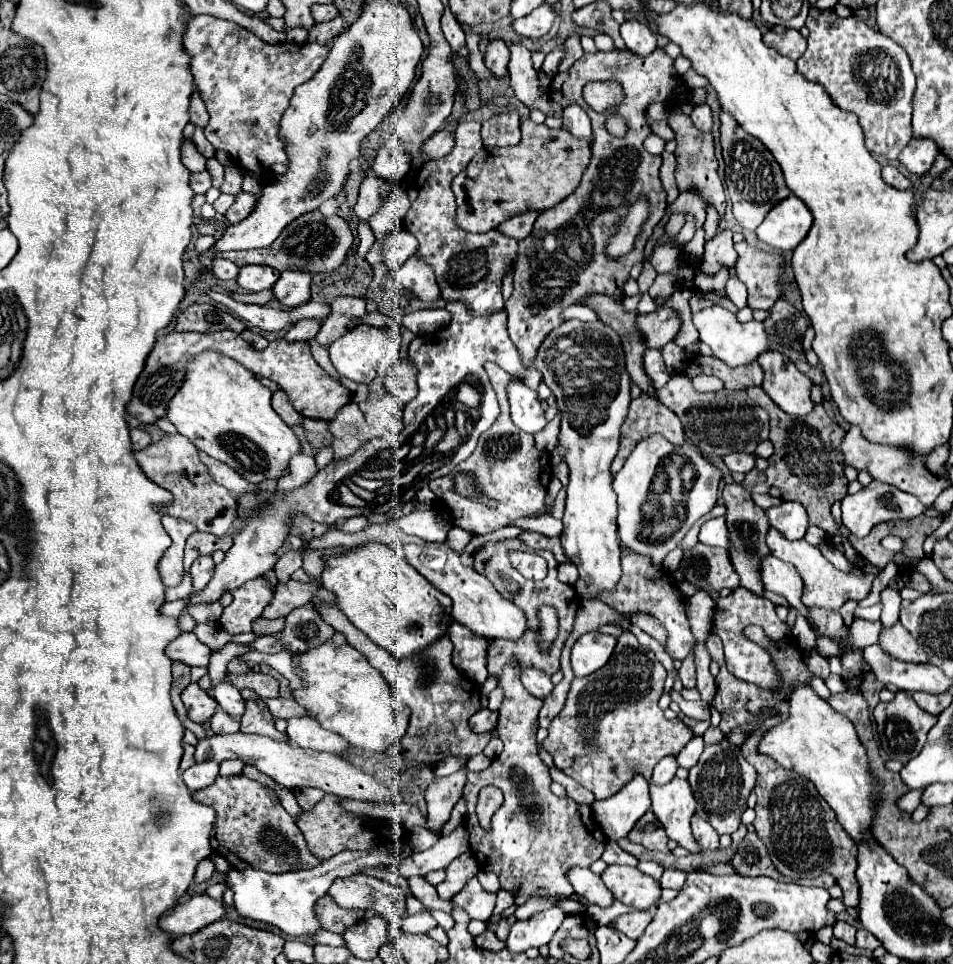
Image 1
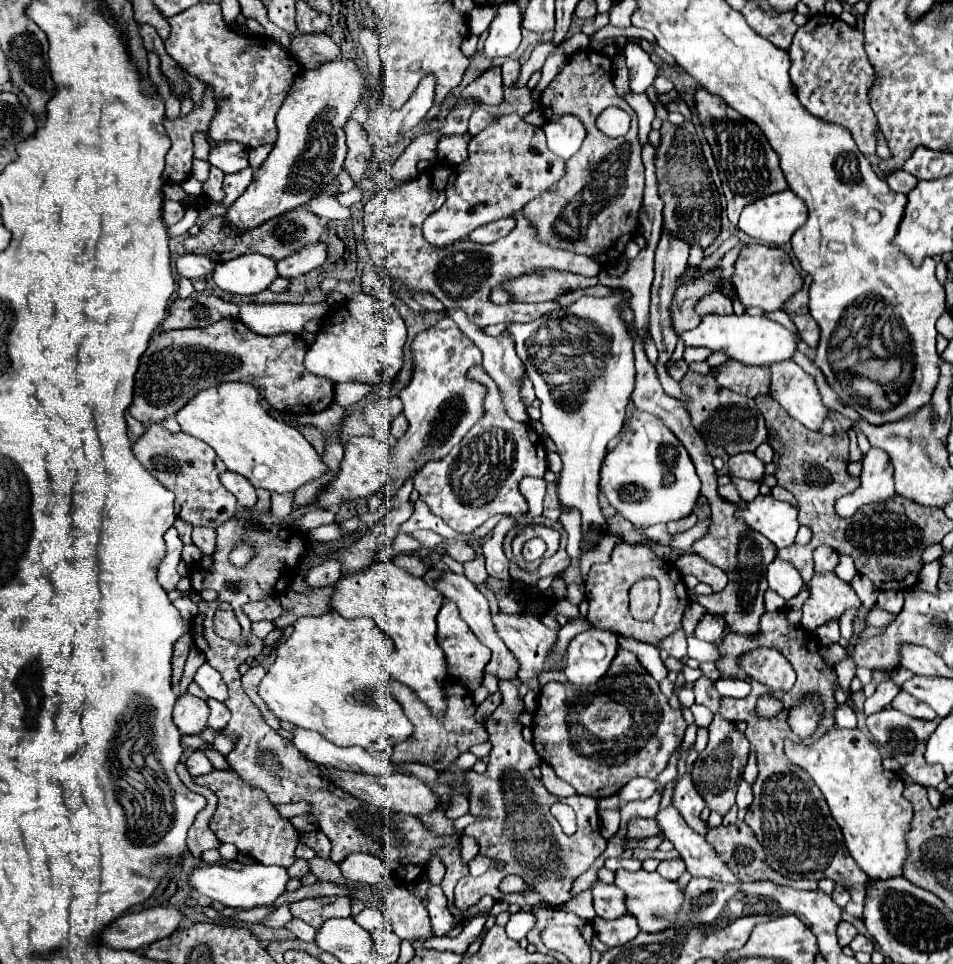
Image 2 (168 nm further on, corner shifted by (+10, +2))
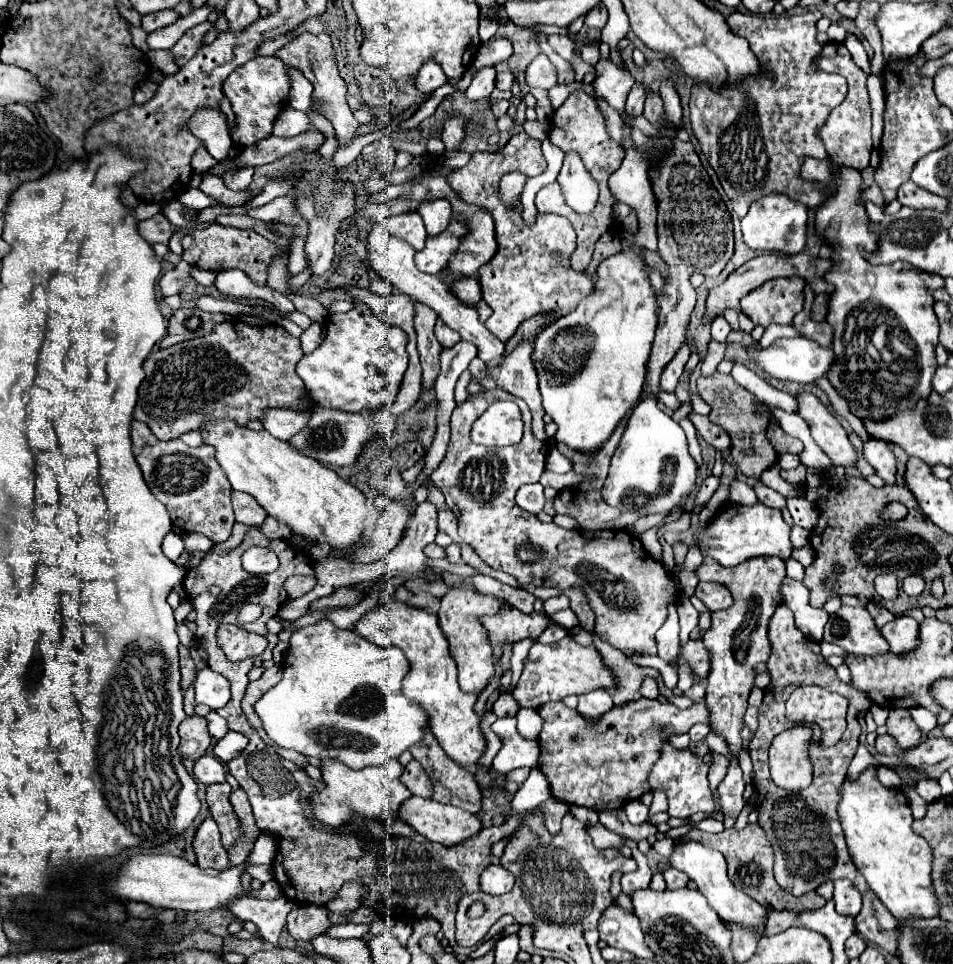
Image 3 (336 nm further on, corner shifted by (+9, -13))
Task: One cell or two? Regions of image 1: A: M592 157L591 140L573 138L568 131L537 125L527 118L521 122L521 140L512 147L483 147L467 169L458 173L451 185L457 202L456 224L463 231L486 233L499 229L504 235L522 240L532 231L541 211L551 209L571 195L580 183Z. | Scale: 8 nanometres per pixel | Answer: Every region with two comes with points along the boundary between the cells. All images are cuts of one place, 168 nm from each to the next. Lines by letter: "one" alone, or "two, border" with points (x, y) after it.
A: two, border (540, 211), (530, 209), (511, 216), (498, 227)

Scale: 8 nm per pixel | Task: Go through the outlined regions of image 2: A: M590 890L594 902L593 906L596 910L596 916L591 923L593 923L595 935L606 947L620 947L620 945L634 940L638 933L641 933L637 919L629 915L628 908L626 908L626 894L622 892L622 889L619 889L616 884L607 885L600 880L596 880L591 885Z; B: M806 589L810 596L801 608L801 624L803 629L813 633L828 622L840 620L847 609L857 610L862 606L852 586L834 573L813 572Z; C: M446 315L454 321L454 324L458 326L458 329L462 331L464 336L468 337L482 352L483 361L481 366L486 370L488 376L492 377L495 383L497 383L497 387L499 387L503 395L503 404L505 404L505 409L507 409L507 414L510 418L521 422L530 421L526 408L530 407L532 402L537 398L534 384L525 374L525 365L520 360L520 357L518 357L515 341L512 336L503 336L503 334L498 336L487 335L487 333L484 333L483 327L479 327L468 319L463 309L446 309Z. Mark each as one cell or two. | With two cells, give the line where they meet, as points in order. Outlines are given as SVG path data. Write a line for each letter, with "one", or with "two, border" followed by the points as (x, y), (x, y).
A: two, border (628, 914), (626, 913), (612, 919), (595, 917)
B: one
C: two, border (525, 374), (521, 379), (518, 394), (521, 401), (527, 406)

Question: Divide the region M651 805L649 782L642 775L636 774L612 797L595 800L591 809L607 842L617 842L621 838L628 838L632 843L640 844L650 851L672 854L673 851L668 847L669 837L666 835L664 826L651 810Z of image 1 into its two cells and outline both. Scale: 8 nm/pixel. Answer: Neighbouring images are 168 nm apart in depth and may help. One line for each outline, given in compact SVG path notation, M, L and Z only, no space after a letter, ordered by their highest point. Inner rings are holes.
M636 774L612 797L595 800L591 809L607 842L617 842L627 838L635 823L651 810L651 805L649 782Z
M648 810L647 814L642 815L634 828L628 832L627 838L632 843L640 844L650 851L664 854L673 852L668 847L669 837L666 835L664 826L658 821L652 810Z

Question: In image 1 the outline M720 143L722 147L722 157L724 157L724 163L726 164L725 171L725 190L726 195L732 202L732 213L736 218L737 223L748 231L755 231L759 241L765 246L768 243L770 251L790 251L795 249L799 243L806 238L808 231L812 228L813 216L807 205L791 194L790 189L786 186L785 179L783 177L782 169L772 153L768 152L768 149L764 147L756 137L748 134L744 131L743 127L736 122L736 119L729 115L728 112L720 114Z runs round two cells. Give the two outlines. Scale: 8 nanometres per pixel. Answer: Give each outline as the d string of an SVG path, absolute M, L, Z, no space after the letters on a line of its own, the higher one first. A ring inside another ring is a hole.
M728 112L720 114L720 143L722 157L726 164L725 190L732 202L732 213L737 223L748 231L755 231L762 224L768 212L791 195L786 186L782 169L772 153L756 137L744 131L743 127Z
M791 194L768 212L762 224L755 229L755 234L762 245L770 245L770 251L790 251L806 238L812 224L810 209Z

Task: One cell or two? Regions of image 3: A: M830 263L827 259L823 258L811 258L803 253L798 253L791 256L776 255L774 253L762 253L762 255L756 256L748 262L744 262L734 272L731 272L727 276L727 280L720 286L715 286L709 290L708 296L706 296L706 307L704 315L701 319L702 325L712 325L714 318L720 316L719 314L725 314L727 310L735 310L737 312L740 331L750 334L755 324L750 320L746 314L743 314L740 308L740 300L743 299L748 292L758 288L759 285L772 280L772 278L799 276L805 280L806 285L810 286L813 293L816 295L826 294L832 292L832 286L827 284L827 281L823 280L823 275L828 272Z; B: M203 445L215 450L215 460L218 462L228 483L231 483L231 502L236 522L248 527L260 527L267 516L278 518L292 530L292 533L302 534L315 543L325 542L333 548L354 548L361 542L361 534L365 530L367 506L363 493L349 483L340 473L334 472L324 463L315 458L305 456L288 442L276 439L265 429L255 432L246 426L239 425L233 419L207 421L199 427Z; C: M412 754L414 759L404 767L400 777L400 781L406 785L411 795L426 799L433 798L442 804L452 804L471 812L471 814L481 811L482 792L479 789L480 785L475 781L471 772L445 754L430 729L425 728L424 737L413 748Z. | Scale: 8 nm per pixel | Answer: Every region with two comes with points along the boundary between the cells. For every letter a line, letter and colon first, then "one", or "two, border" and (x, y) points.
A: one
B: two, border (232, 491), (240, 490), (249, 494), (268, 515)
C: two, border (414, 759), (421, 764), (429, 778), (433, 797)

